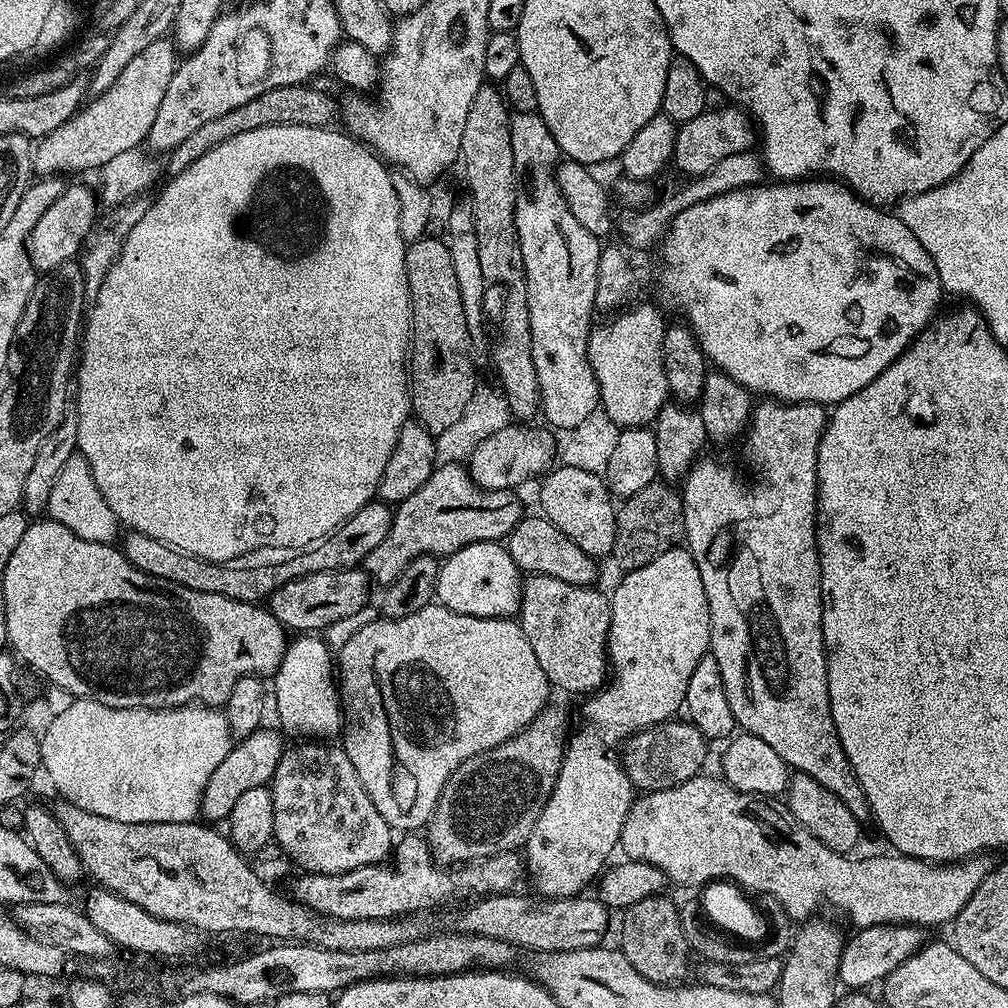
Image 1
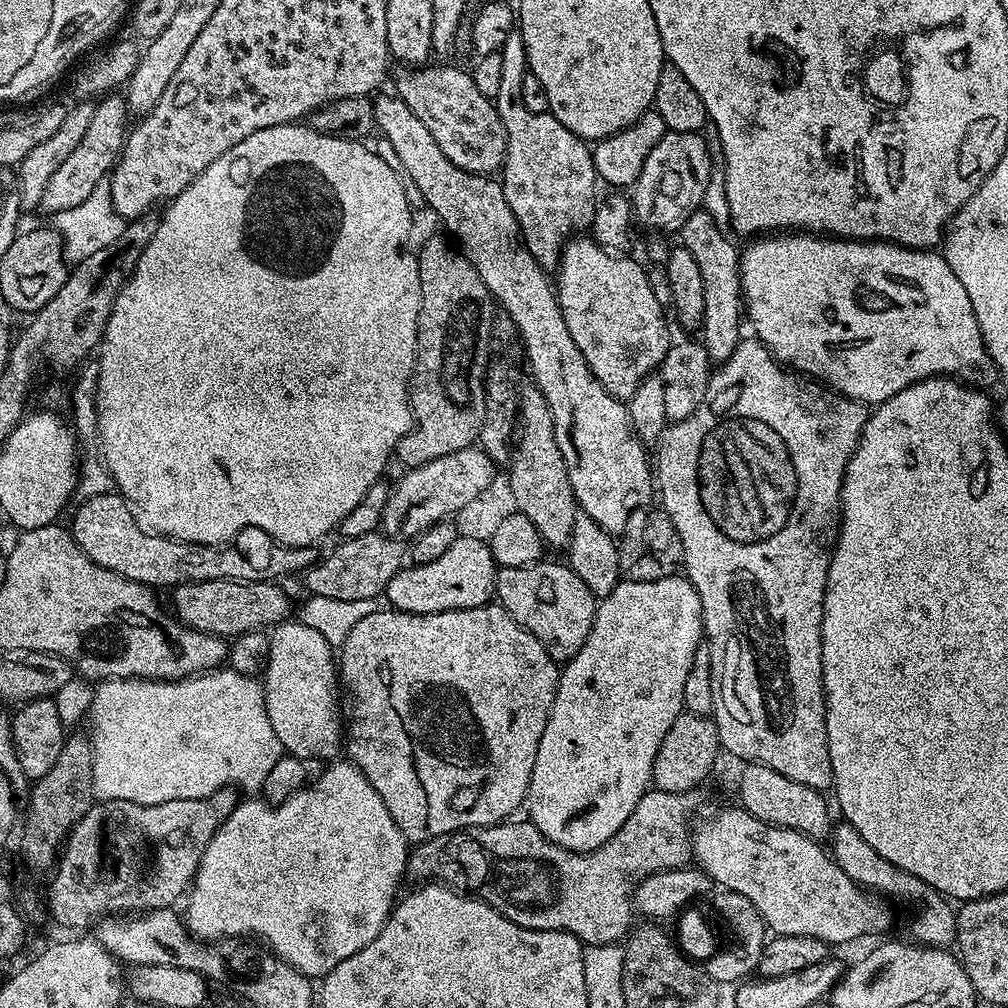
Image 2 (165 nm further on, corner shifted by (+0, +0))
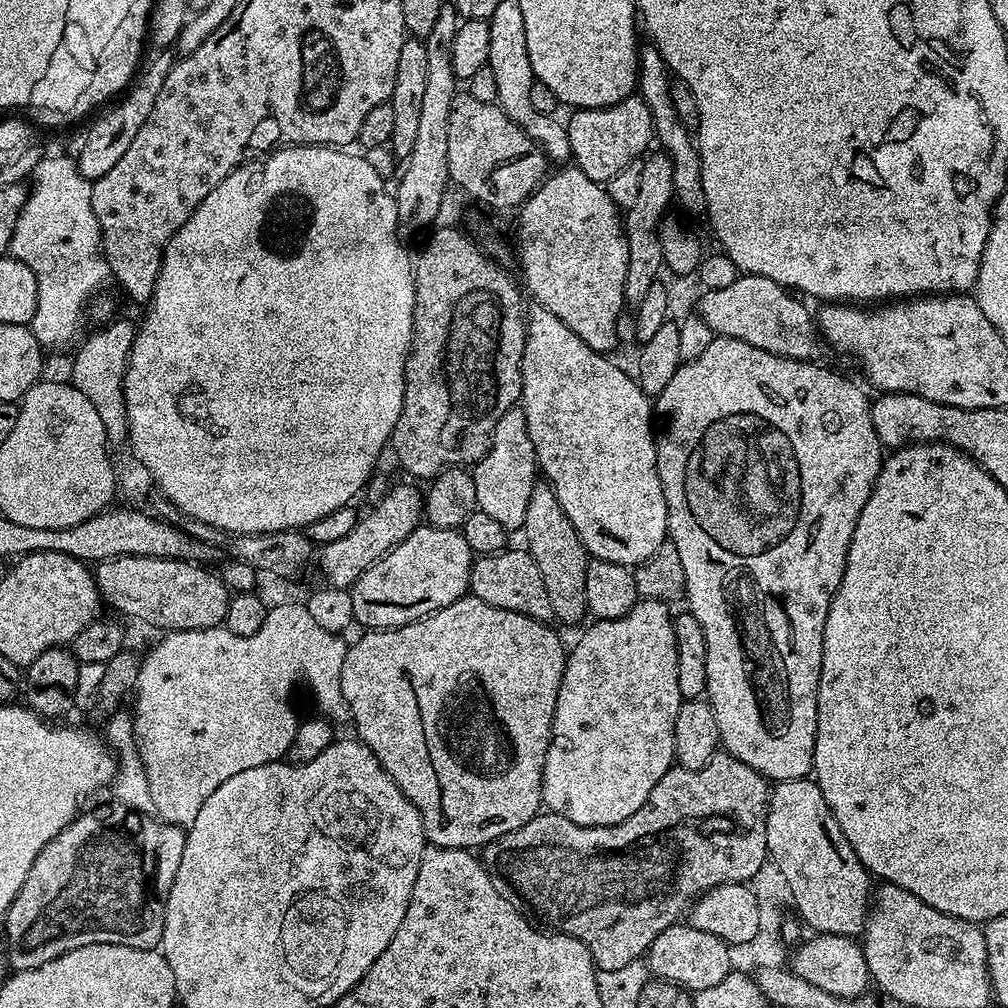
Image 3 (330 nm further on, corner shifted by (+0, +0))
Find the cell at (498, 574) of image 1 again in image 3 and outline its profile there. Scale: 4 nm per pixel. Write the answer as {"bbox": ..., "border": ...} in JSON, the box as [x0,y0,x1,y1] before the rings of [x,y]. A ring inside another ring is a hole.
{"bbox":[352,528,474,630],"border":[[[416,528],[382,559],[376,560],[352,585],[353,618],[368,630],[406,626],[469,595],[474,553],[463,531],[455,528]]]}

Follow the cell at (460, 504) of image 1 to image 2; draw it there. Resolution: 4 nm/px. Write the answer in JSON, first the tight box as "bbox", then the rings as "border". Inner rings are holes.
{"bbox":[302,531,406,601],"border":[[[383,531],[367,532],[353,540],[344,538],[328,557],[317,559],[303,573],[302,579],[311,595],[336,598],[343,601],[383,597],[388,590],[390,578],[400,571],[406,560],[406,548],[399,539],[384,535]],[[405,556],[405,560],[404,560]],[[404,560],[404,561],[403,561]]]}

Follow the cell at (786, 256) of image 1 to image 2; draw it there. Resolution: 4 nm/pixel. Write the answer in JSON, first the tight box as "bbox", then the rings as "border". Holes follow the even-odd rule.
{"bbox":[740,230,998,406],"border":[[[803,230],[797,231],[795,234],[764,234],[759,238],[753,239],[752,244],[748,249],[743,249],[740,252],[740,294],[742,297],[743,307],[746,309],[746,320],[752,323],[755,339],[768,347],[769,352],[775,360],[779,360],[781,364],[787,366],[789,369],[795,370],[813,380],[819,380],[821,384],[832,389],[833,392],[849,396],[850,399],[856,400],[865,406],[875,406],[886,402],[886,398],[894,398],[894,394],[898,394],[898,390],[902,390],[911,384],[917,384],[920,380],[925,380],[931,376],[946,376],[955,378],[971,387],[981,390],[991,389],[991,384],[994,385],[998,380],[998,373],[996,370],[996,363],[990,358],[990,354],[984,345],[984,339],[980,333],[978,326],[978,318],[974,318],[974,306],[970,306],[970,294],[966,294],[966,290],[962,287],[962,282],[958,282],[958,274],[954,274],[954,270],[950,270],[950,266],[944,260],[943,255],[939,251],[929,250],[927,248],[904,248],[900,244],[890,244],[887,240],[846,240],[843,238],[829,238],[824,234],[809,234]]]}

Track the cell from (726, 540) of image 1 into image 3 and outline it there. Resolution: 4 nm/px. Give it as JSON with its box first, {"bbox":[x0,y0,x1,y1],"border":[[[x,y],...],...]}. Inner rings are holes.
{"bbox":[654,334,886,782],"border":[[[720,334],[698,358],[681,363],[674,378],[654,400],[654,416],[658,421],[656,465],[668,507],[670,544],[676,548],[685,570],[683,595],[688,598],[687,611],[698,618],[702,634],[706,634],[706,699],[714,710],[714,720],[718,722],[723,751],[738,758],[738,762],[746,762],[746,766],[762,774],[769,782],[803,780],[812,772],[826,614],[848,565],[850,538],[854,538],[858,514],[862,514],[862,506],[866,506],[886,459],[885,449],[874,430],[870,396],[842,373],[831,372],[822,365],[770,354],[750,346],[750,342],[738,342],[738,338],[726,338]]]}

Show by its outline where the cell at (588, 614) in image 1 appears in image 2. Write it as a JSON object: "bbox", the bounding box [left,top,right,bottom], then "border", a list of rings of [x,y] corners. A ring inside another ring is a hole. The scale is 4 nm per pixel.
{"bbox":[495,562,598,662],"border":[[[537,562],[526,566],[510,566],[500,568],[496,574],[495,599],[500,607],[505,608],[550,654],[557,662],[567,662],[582,650],[582,642],[590,634],[596,617],[598,597],[574,574],[567,563],[544,564]]]}

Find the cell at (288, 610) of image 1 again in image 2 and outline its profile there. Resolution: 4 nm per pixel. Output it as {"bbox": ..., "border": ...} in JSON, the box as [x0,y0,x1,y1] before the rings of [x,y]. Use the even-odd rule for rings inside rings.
{"bbox":[170,580,292,638],"border":[[[207,580],[178,584],[170,592],[171,611],[189,628],[212,636],[235,638],[244,632],[264,630],[289,619],[292,604],[278,585],[267,580]]]}

